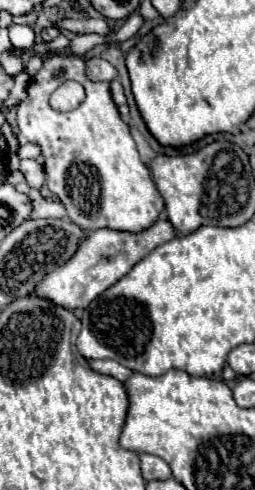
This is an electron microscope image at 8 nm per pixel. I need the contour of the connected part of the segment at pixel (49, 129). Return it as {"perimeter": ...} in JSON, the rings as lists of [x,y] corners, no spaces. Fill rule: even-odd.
{"perimeter":[[[49,55],[43,61],[43,69],[33,77],[29,89],[27,89],[27,99],[19,105],[17,111],[17,121],[19,121],[19,143],[25,145],[29,141],[39,143],[43,149],[45,157],[45,177],[47,177],[47,187],[49,191],[65,205],[67,217],[71,223],[79,225],[83,231],[95,231],[95,229],[115,229],[115,231],[129,231],[129,233],[139,233],[149,229],[159,215],[165,209],[165,201],[161,193],[157,191],[153,177],[149,169],[143,165],[135,141],[131,139],[127,123],[121,121],[117,105],[111,99],[109,93],[109,83],[91,83],[85,73],[85,61],[81,57],[73,55]],[[63,81],[79,81],[85,87],[85,101],[73,109],[73,111],[55,111],[49,105],[51,93],[63,83]]]}

